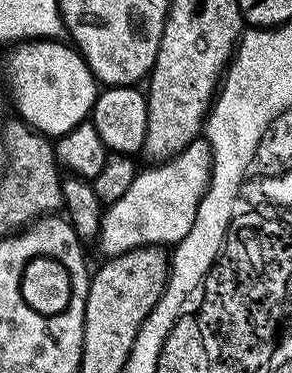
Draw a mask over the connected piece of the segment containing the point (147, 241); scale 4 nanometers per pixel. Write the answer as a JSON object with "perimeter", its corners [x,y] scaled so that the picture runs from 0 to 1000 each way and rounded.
{"perimeter":[[[705,373],[664,378],[582,432],[521,440],[455,480],[442,512],[401,544],[363,552],[339,611],[332,660],[356,692],[397,689],[500,657],[592,662],[661,609],[675,555],[729,485],[723,389]]]}

